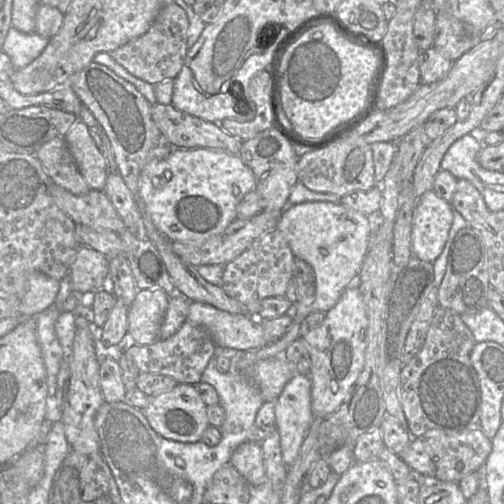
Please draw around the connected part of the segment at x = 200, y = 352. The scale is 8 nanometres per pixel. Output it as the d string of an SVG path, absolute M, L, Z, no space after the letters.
M186 321L172 336L160 338L152 344L138 345L130 340L124 340L124 343L119 345L132 357L140 373L165 375L178 383L192 385L201 382L202 374L217 347L206 329L189 321Z

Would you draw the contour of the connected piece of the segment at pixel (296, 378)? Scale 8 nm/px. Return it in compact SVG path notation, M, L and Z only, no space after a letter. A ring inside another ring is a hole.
M294 374L274 401L276 430L280 435L282 459L286 466L296 460L309 428L315 419L311 408L309 376Z

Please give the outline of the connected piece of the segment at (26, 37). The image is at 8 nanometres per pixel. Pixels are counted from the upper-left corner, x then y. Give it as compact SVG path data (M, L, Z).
M11 26L2 51L9 56L15 69L21 69L32 63L48 43L49 39L38 33L25 34Z

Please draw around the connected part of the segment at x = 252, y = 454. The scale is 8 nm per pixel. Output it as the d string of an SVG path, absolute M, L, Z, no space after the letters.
M247 441L232 453L230 463L251 486L267 481L261 442Z

